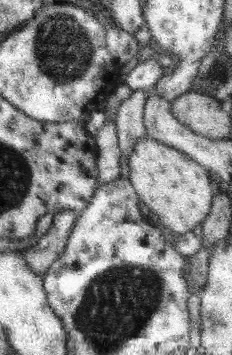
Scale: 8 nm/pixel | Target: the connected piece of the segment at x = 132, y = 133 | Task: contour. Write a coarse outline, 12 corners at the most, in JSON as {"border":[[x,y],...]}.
{"border":[[152,89],[133,91],[114,117],[121,155],[146,137],[143,111]]}

